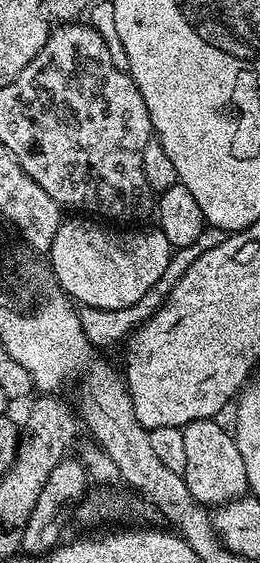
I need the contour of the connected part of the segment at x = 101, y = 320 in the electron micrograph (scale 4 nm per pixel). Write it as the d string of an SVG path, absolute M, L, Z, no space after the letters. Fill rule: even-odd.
M206 230L192 244L175 249L171 253L171 258L166 270L164 270L164 274L162 274L155 286L150 288L149 292L136 301L132 307L127 307L126 309L102 309L100 307L82 306L79 309L79 320L82 322L82 330L86 334L86 338L90 340L93 347L110 346L120 340L122 342L127 339L137 326L148 319L162 305L165 298L173 290L174 284L178 282L183 272L186 272L186 269L190 268L191 264L194 264L194 260L198 260L198 257L202 256L203 252L216 248L225 237L223 231Z

